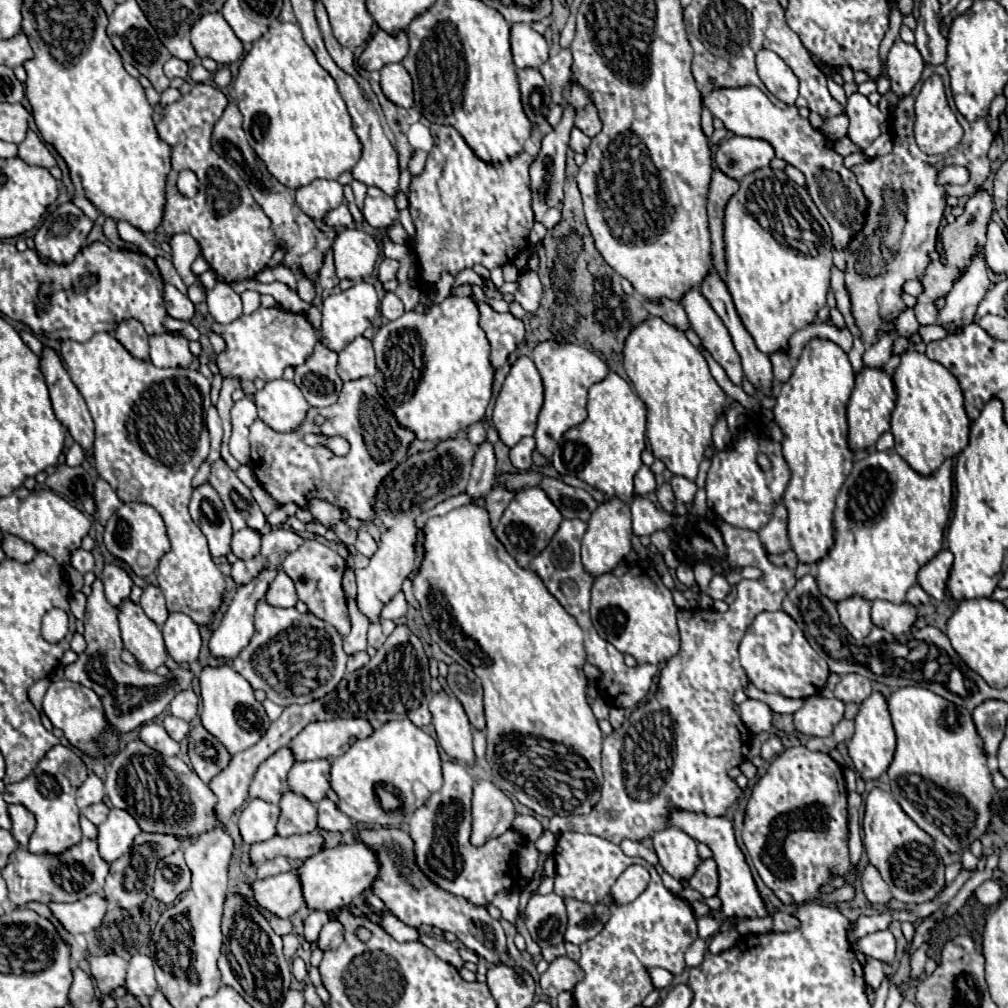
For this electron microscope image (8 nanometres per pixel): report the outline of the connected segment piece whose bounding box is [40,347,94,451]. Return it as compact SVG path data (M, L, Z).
M44 347L40 357L40 369L48 385L56 417L60 419L60 423L64 423L74 441L80 443L84 451L92 451L92 417L80 391L64 369L60 355L52 347Z

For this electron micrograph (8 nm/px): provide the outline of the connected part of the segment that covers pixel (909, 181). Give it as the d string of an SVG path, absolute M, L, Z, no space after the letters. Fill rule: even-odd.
M926 64L921 81L930 78L932 73L942 75L948 104L958 121L962 121L962 127L964 127L964 137L962 137L960 145L956 145L956 151L930 157L916 147L914 103L920 92L920 85L923 83L919 82L910 95L898 97L898 105L890 115L892 117L890 133L892 133L894 149L884 157L874 157L870 161L858 163L850 169L856 175L858 185L862 187L862 191L868 199L864 225L858 233L852 235L848 247L844 249L846 251L846 287L850 291L852 315L856 319L860 337L866 345L874 345L884 333L894 331L896 319L906 309L904 301L902 301L902 285L910 279L916 279L916 281L924 279L924 273L932 261L930 253L936 251L938 225L944 215L946 197L971 197L982 187L982 183L990 175L988 149L994 141L994 135L998 133L998 121L988 121L988 119L976 119L972 123L966 121L955 106L946 67ZM946 160L947 165L963 165L968 169L967 185L937 185L938 173Z

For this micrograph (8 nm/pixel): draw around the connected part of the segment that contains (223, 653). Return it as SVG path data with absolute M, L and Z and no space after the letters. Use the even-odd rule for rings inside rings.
M262 571L256 579L252 579L250 583L238 587L232 603L228 605L228 611L224 613L218 629L214 629L214 633L212 633L210 641L208 641L208 649L210 649L210 655L214 659L220 659L220 657L234 659L248 645L248 641L254 635L254 607L256 607L256 601L260 601L264 597L264 593L266 593L266 589L268 589L268 585L270 585L270 581L274 577L276 577L274 571Z

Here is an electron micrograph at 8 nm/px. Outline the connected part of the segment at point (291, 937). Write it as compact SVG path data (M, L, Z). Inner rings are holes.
M288 933L288 935L282 937L282 941L284 941L284 955L290 959L296 953L296 949L300 945L300 939L298 939L296 933Z

